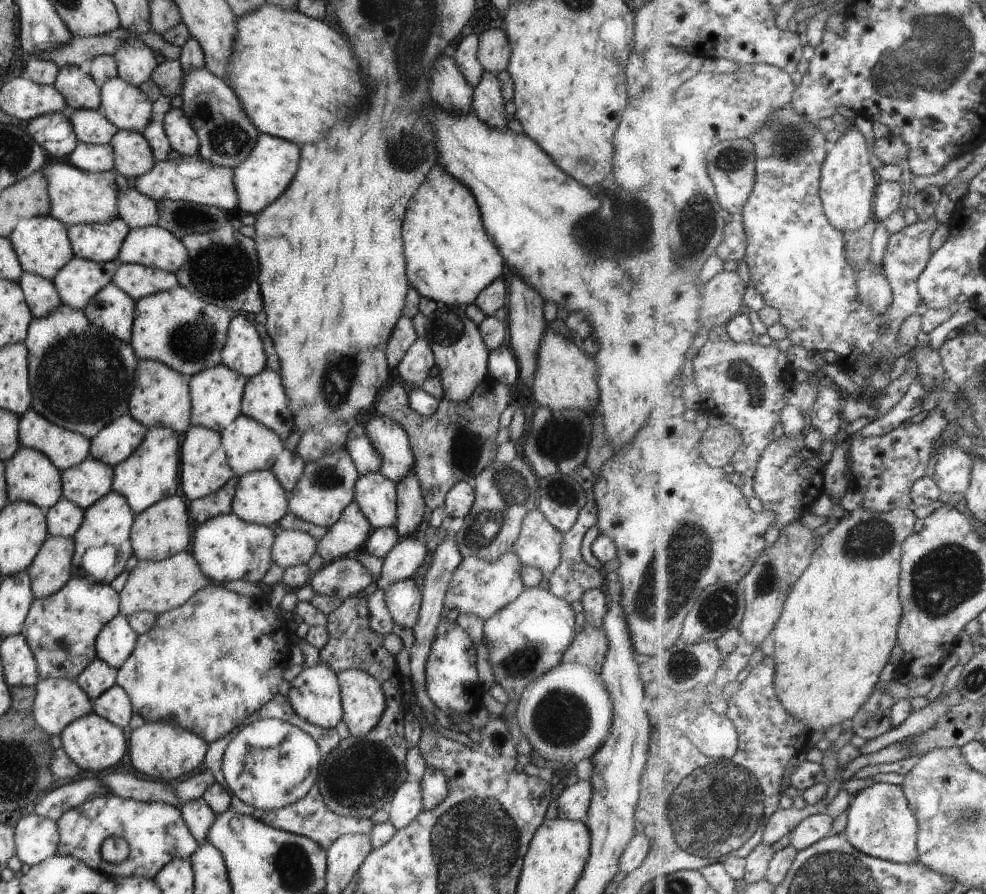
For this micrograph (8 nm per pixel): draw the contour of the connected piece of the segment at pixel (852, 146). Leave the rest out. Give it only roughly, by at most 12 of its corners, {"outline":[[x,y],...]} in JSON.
{"outline":[[850,126],[829,149],[820,195],[844,234],[873,214],[875,168]]}

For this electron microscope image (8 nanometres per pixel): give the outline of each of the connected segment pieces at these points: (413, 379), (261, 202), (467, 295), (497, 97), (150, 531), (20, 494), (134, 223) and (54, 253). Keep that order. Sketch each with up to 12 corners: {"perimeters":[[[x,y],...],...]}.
{"perimeters":[[[417,337],[392,373],[420,386],[433,365],[430,344]],[[267,133],[232,170],[241,212],[256,215],[291,182],[299,146]],[[431,168],[407,204],[406,279],[465,307],[504,260],[471,192]],[[483,71],[470,108],[503,128],[507,116],[496,75]],[[179,495],[134,515],[132,554],[160,561],[189,544]],[[20,446],[3,464],[9,501],[46,510],[62,497],[60,470]],[[118,187],[118,216],[130,228],[157,225],[156,201]],[[21,219],[8,239],[23,271],[52,280],[74,255],[68,227]]]}

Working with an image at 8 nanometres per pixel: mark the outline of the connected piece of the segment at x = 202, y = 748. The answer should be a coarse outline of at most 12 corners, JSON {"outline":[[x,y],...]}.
{"outline":[[173,723],[130,733],[130,762],[172,782],[204,759],[207,745]]}

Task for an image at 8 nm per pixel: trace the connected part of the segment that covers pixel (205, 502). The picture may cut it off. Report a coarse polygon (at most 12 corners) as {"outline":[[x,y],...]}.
{"outline":[[237,479],[215,492],[189,502],[189,514],[197,524],[231,512]]}

